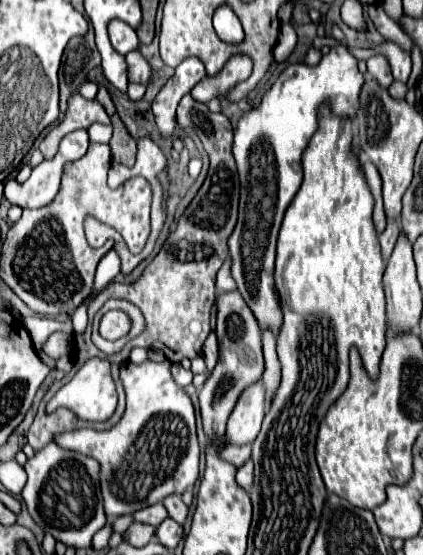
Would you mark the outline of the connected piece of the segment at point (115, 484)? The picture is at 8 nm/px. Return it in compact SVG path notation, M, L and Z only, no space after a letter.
M169 359L135 365L121 363L121 381L127 395L127 409L121 421L109 431L75 429L55 437L63 449L89 455L101 465L101 493L107 519L135 513L163 501L171 493L183 493L199 477L199 443L195 413L189 395L175 385Z

